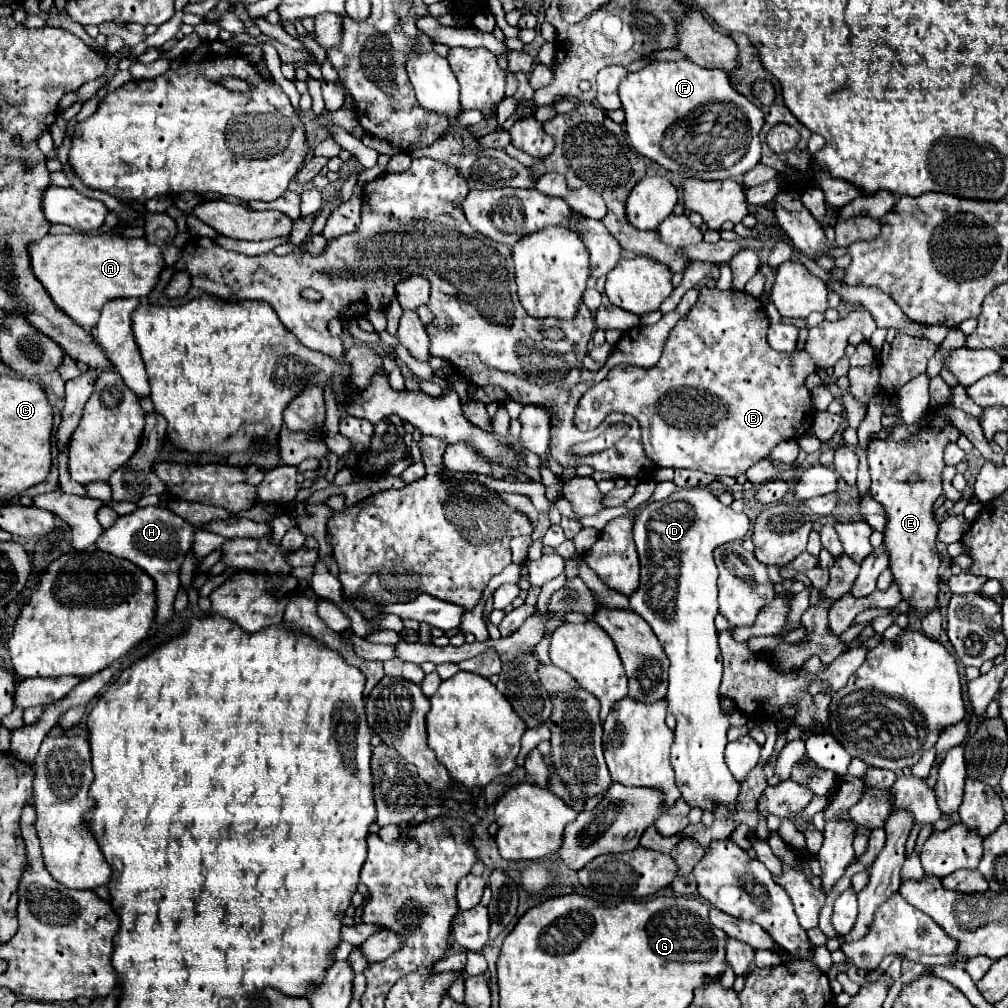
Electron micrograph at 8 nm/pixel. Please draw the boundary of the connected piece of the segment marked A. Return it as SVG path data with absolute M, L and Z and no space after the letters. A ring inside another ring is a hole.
M45 235L39 243L29 245L31 269L41 281L53 303L73 317L83 329L93 329L99 321L99 309L113 299L147 297L165 269L161 249L141 239L121 239L105 235Z

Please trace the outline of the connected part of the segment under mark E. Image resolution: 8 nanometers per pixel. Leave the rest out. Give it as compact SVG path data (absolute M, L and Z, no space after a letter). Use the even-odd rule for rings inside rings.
M935 377L931 379L931 407L929 407L929 415L925 415L919 423L915 425L897 425L895 431L883 439L883 441L875 441L867 445L867 459L869 459L869 469L871 469L871 497L875 501L881 503L881 507L885 509L885 531L883 531L883 547L889 553L889 569L893 573L893 583L899 587L903 601L919 615L927 615L935 605L937 605L937 593L939 593L939 565L941 559L937 555L937 521L931 515L931 507L933 501L943 493L941 491L941 469L943 469L943 447L949 441L957 441L957 437L961 435L957 429L949 427L943 417L939 415L939 411L949 403L949 385L941 379ZM911 473L919 473L921 477L925 477L919 483L909 485L907 477Z

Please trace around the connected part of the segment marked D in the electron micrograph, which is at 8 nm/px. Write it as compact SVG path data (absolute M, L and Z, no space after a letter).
M687 487L677 489L665 501L651 503L643 509L633 521L635 545L641 561L641 581L633 595L629 595L629 607L641 615L657 639L661 641L665 655L671 661L669 667L669 689L667 703L669 711L677 719L675 743L671 747L671 763L675 769L675 779L681 791L681 797L689 807L699 807L711 811L713 819L729 821L735 807L741 785L729 773L723 751L727 745L727 729L731 725L745 725L750 718L738 710L731 717L725 717L719 709L719 685L723 677L723 659L717 645L717 629L713 619L717 615L717 567L713 563L713 549L735 539L743 539L749 531L749 519L743 513L735 513L731 507L725 507L707 487Z

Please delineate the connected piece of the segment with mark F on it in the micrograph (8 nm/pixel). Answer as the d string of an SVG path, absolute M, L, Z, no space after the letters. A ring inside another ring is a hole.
M679 59L679 61L667 61L667 63L651 63L643 69L629 73L621 85L619 85L619 97L623 101L623 111L627 119L627 135L635 151L643 157L653 159L661 167L675 171L683 177L695 177L695 179L731 179L741 177L749 169L753 169L761 159L761 143L759 143L759 131L763 127L763 113L759 107L755 107L747 97L737 93L727 79L727 73L721 69L703 69L695 65L693 61ZM701 105L735 105L737 113L729 111L727 115L721 115L713 129L705 135L693 135L687 149L675 149L677 145L673 133L669 135L667 129L687 119L689 113L699 109ZM733 153L741 153L739 161L727 169L727 157Z

